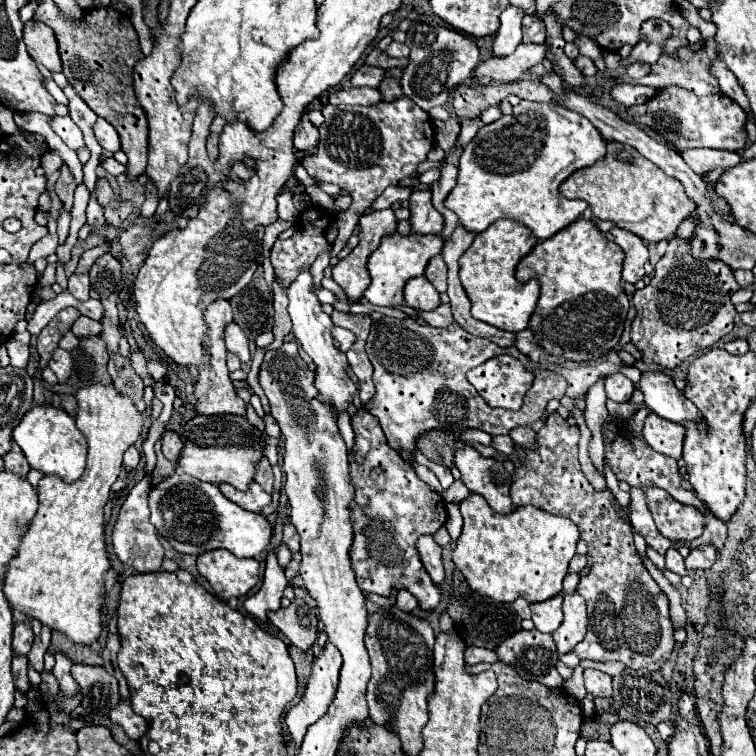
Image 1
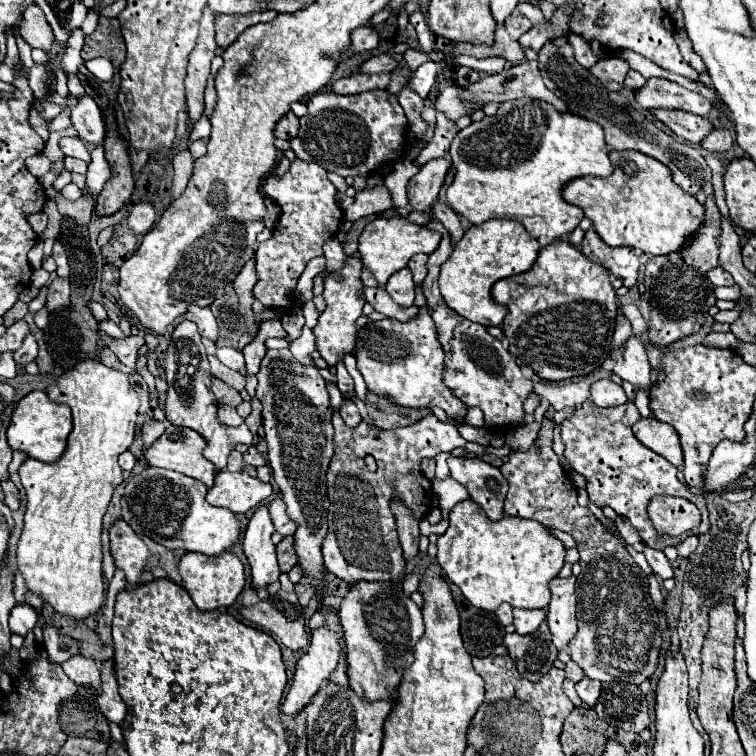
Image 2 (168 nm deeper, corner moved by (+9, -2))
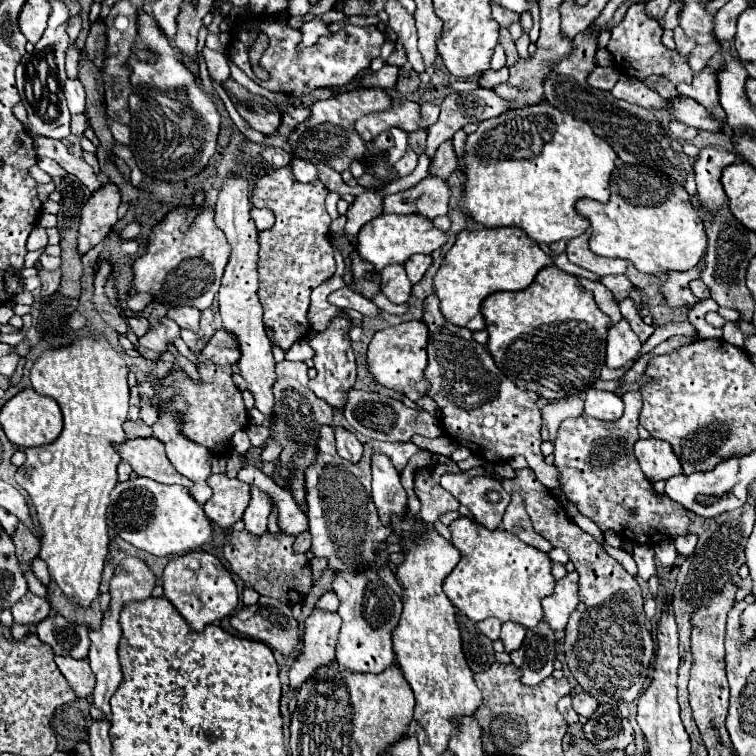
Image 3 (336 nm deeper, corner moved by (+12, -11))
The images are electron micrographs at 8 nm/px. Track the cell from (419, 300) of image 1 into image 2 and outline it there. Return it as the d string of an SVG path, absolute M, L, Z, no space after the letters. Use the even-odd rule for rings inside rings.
M401 269L395 275L391 275L385 289L401 307L411 307L415 301L415 283L409 269Z

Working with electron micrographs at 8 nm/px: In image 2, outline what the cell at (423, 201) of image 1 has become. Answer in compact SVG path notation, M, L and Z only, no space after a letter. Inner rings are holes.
M431 159L427 161L419 173L407 183L407 197L409 197L409 205L413 211L429 211L435 197L439 195L443 177L447 173L447 169L451 167L451 163L447 159Z

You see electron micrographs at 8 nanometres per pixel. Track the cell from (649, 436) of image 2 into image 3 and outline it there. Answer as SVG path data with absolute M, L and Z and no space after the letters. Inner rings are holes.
M656 438L638 440L634 444L634 452L638 458L640 470L650 482L668 480L672 476L682 474L682 466L678 458L674 456L670 444L664 440L656 440Z

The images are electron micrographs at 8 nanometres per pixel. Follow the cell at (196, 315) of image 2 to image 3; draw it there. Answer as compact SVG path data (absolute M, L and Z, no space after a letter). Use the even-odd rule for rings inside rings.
M172 306L168 308L168 318L172 318L180 328L188 328L192 332L198 330L198 320L200 320L200 310L192 306Z

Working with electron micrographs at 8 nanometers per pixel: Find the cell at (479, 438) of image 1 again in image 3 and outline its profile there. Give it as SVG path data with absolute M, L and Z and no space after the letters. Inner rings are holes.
M330 426L320 428L318 456L316 464L304 472L306 480L306 514L308 514L308 532L312 536L314 556L326 556L328 566L334 572L352 570L360 572L366 566L374 566L376 546L388 538L388 526L378 518L378 512L370 494L370 456L382 452L390 456L392 464L402 470L410 456L420 448L412 442L366 442L364 456L358 464L352 464L336 454L334 448L334 430Z

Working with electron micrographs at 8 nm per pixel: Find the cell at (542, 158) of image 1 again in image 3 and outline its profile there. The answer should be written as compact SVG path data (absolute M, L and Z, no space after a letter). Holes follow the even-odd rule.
M546 102L502 112L478 124L478 130L466 140L466 182L460 208L466 216L474 218L486 228L498 226L518 226L536 240L552 244L556 240L570 240L588 230L588 220L576 212L576 202L580 198L594 198L598 202L608 202L610 196L610 174L614 170L614 160L618 158L612 146L596 136L588 122L576 120L570 112L562 112Z

